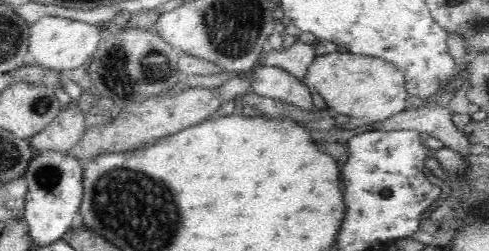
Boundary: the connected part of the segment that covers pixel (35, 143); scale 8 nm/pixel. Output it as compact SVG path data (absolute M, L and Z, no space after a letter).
M76 103L63 108L51 124L28 140L31 149L36 150L38 154L49 151L64 153L71 150L77 146L86 131L85 118Z

